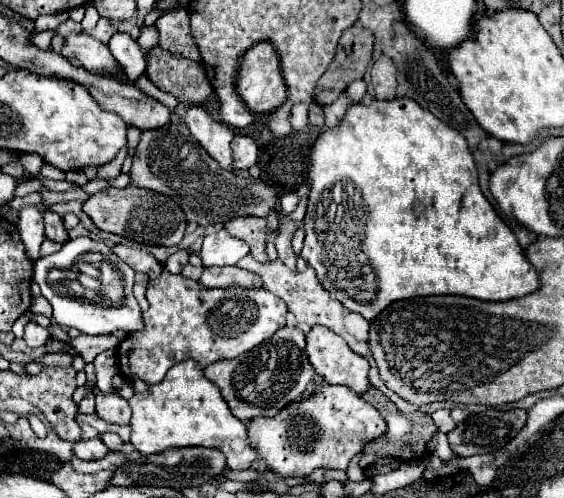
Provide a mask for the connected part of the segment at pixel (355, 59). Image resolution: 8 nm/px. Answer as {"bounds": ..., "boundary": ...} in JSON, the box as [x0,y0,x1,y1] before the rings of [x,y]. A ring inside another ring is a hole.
{"bounds":[315,25,373,105],"boundary":[[[353,25],[343,31],[337,47],[335,61],[315,87],[315,103],[331,105],[349,83],[363,79],[373,51],[373,33],[361,25]]]}

